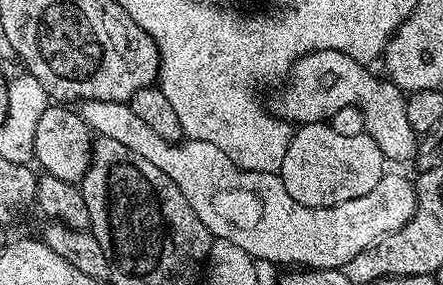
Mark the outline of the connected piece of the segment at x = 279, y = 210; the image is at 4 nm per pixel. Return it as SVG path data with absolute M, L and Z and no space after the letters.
M84 100L81 104L83 121L91 127L96 137L114 138L129 146L133 154L141 154L145 162L153 162L157 170L169 174L173 182L177 182L177 190L185 194L185 202L193 206L193 214L205 222L205 226L211 231L216 241L224 240L235 248L244 252L244 257L252 256L255 260L264 260L267 264L287 264L283 266L302 266L309 268L338 268L342 269L361 250L373 246L378 240L384 240L389 234L401 230L405 222L409 222L415 213L415 184L407 181L399 172L388 171L369 190L369 194L361 194L361 198L353 198L349 202L341 202L338 206L328 208L310 208L301 206L301 202L293 202L289 190L285 190L285 182L279 175L273 172L254 172L245 170L225 154L213 142L201 142L200 140L184 139L182 142L161 138L137 114L133 114L130 103L101 102L100 100Z

